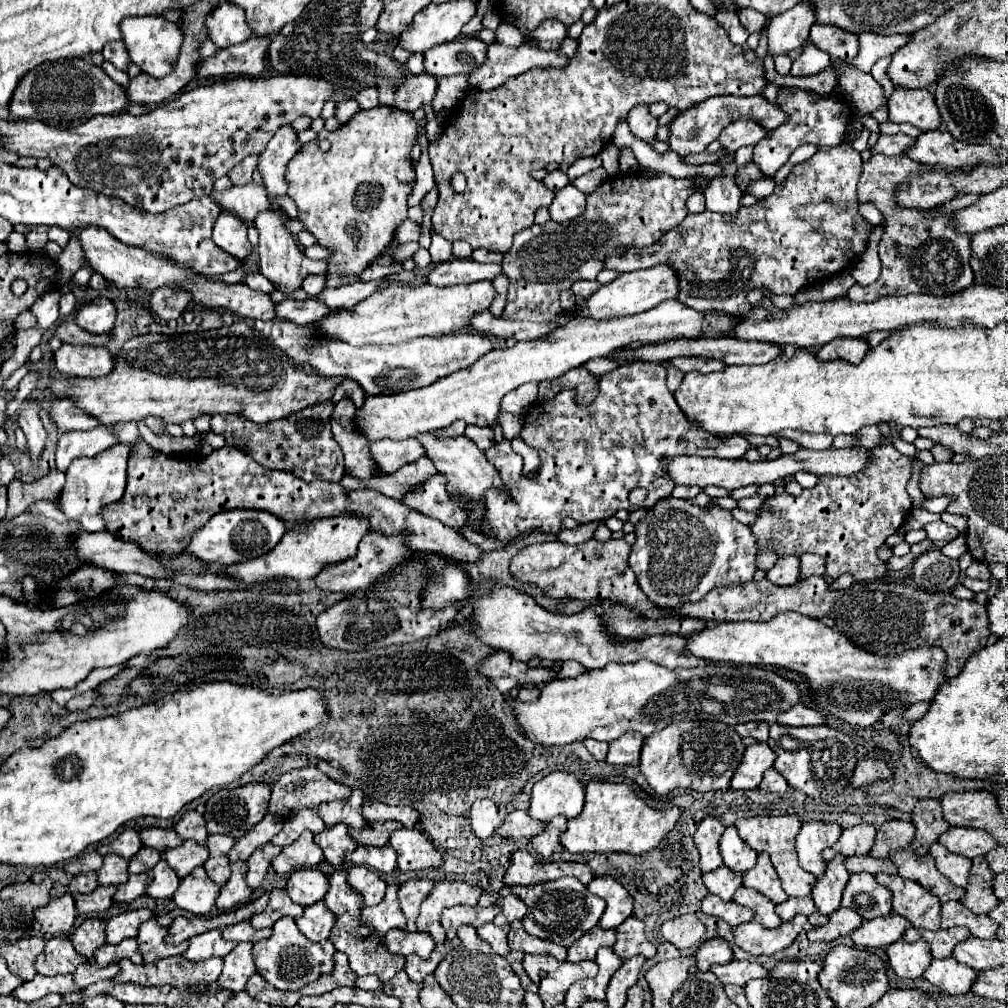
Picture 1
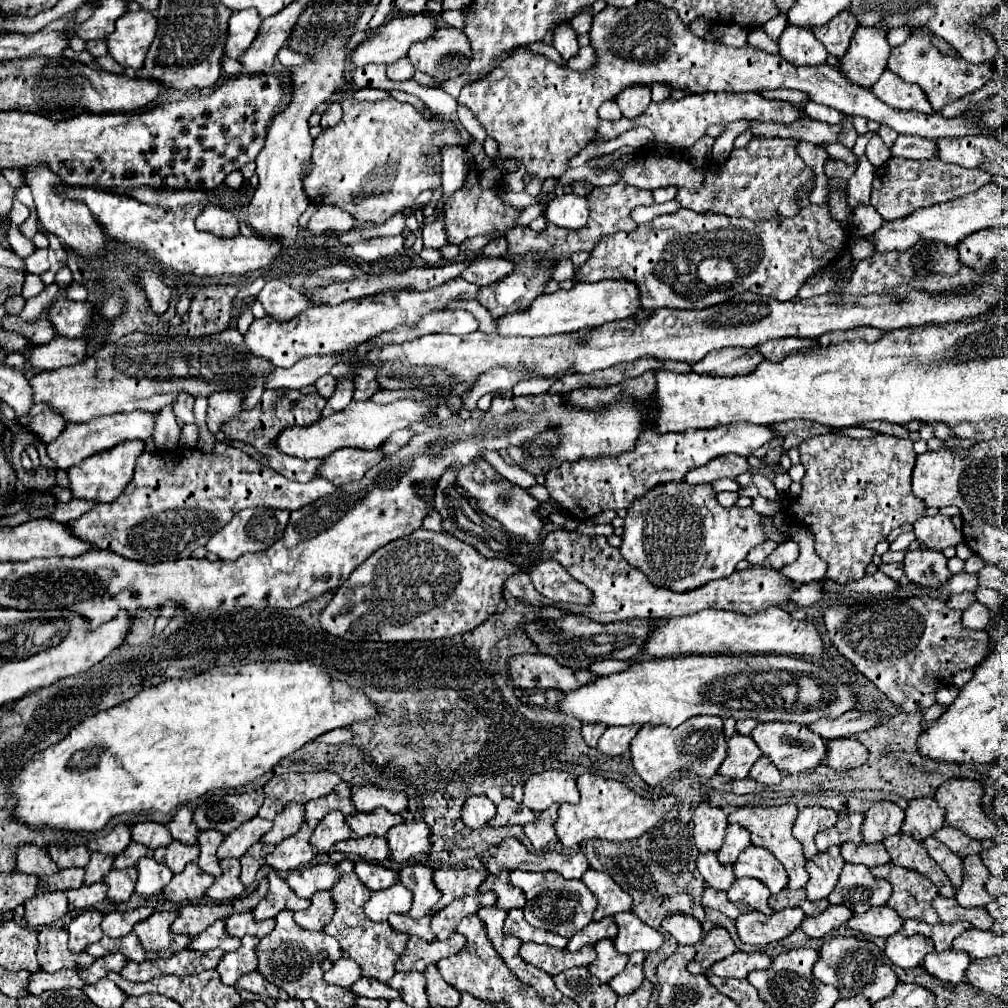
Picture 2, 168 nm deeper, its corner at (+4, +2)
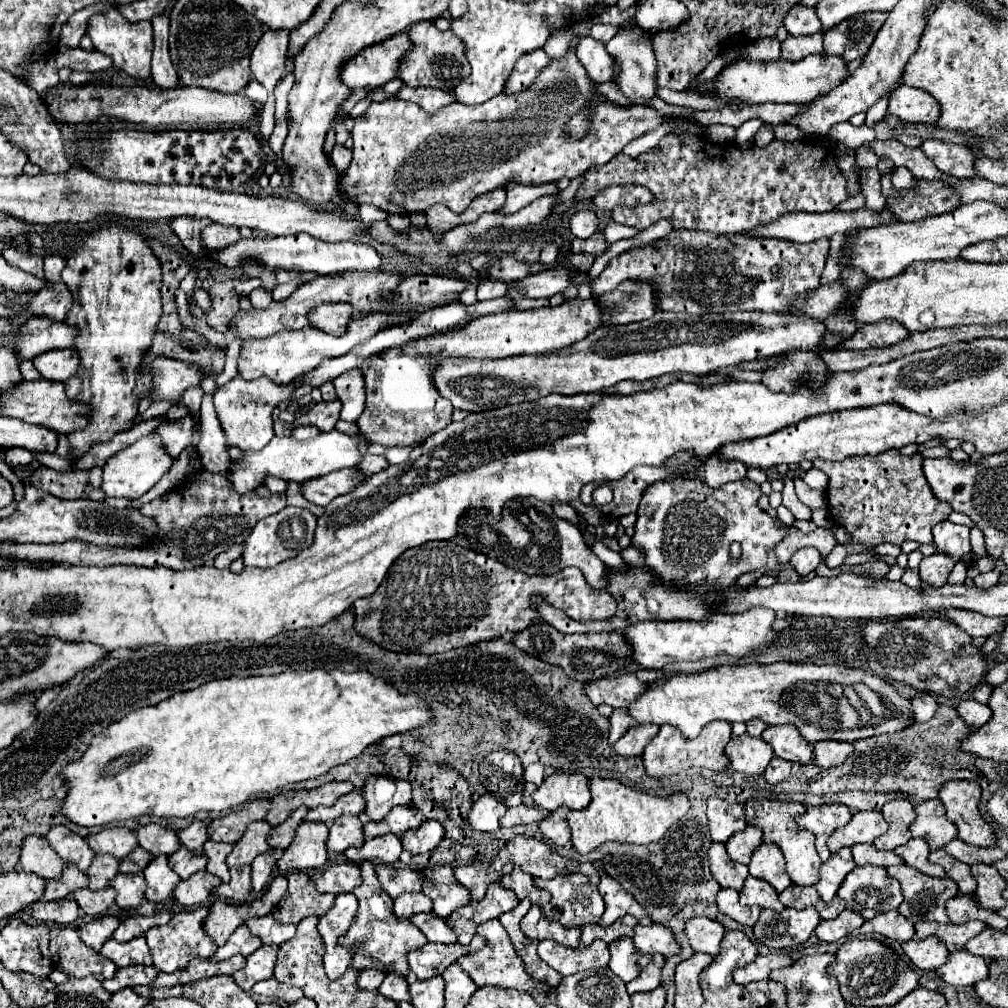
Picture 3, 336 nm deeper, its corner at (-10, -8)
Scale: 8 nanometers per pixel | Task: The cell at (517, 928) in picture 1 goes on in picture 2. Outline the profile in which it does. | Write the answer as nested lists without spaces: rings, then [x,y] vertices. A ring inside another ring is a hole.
[[[512,908],[508,910],[508,916],[506,916],[506,922],[504,922],[504,934],[508,936],[516,936],[520,938],[522,942],[538,942],[538,944],[548,944],[548,946],[554,946],[554,948],[566,948],[566,942],[568,938],[564,936],[558,936],[558,934],[552,934],[548,930],[540,930],[540,928],[534,928],[530,926],[526,920],[524,920],[524,914],[522,914],[522,908]]]

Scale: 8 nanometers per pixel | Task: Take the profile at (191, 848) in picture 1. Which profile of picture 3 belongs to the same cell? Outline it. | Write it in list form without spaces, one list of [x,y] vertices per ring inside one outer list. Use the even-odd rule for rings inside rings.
[[[180,846],[174,854],[168,856],[168,864],[170,868],[184,880],[190,878],[194,872],[204,870],[206,868],[208,858],[206,856],[194,856],[190,850],[186,850],[186,846]]]

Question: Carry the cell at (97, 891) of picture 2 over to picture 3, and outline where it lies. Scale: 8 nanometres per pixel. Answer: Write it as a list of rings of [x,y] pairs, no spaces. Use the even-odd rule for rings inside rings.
[[[106,886],[106,888],[96,890],[96,892],[82,888],[82,890],[76,890],[72,896],[74,896],[74,900],[78,902],[78,906],[82,908],[84,914],[98,918],[98,916],[104,916],[104,912],[110,904],[114,904],[116,890],[112,886]]]

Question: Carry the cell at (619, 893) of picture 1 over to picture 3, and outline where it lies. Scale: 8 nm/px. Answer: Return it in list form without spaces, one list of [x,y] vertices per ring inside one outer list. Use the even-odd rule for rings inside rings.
[[[602,874],[598,888],[600,888],[600,894],[602,894],[604,902],[606,902],[606,910],[604,910],[604,914],[602,914],[600,922],[598,922],[600,926],[606,928],[606,926],[610,926],[610,922],[614,922],[614,920],[618,920],[618,918],[622,918],[626,914],[630,914],[630,916],[634,916],[638,920],[646,918],[646,910],[608,874]]]

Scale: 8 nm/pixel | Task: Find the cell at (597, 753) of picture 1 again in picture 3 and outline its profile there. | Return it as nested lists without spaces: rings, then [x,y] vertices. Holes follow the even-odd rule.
[[[616,708],[614,714],[610,716],[610,744],[614,744],[620,736],[626,734],[626,730],[634,728],[638,722],[634,722],[634,718],[630,718],[630,714],[626,714],[626,708]]]

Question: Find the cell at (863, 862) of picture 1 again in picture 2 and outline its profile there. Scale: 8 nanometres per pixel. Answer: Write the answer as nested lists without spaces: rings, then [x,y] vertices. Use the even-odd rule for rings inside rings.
[[[852,842],[844,844],[842,858],[850,864],[864,864],[866,868],[874,868],[874,866],[890,862],[890,856],[882,844],[860,844],[860,846]]]

